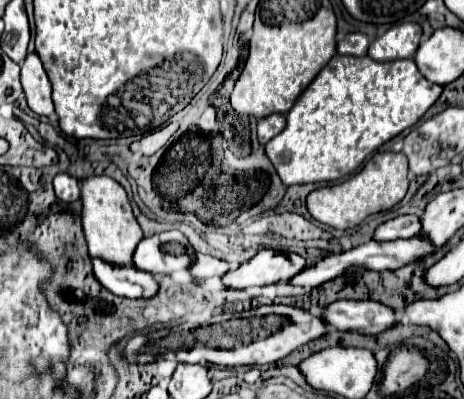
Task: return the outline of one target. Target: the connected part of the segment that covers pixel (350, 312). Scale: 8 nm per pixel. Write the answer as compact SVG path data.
M334 301L324 307L322 319L338 331L376 335L396 325L396 313L374 301Z

